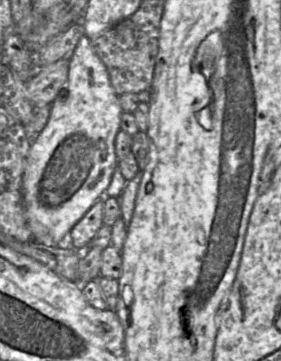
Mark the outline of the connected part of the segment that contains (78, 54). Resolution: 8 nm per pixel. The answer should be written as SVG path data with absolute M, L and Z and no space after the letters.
M87 36L80 38L72 57L64 88L51 104L48 122L30 144L22 180L26 221L33 240L55 247L69 242L69 232L86 212L105 197L112 175L117 168L115 138L120 128L123 110L113 88L108 71L94 52Z

